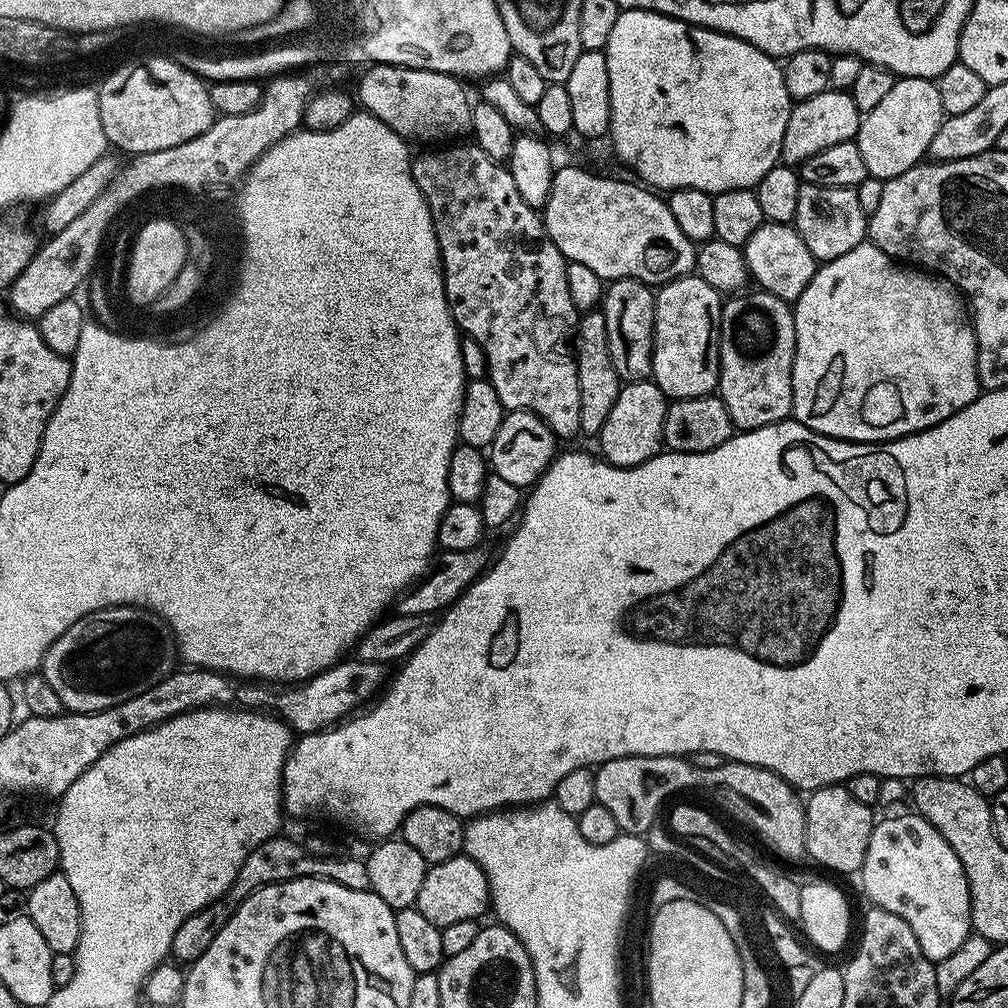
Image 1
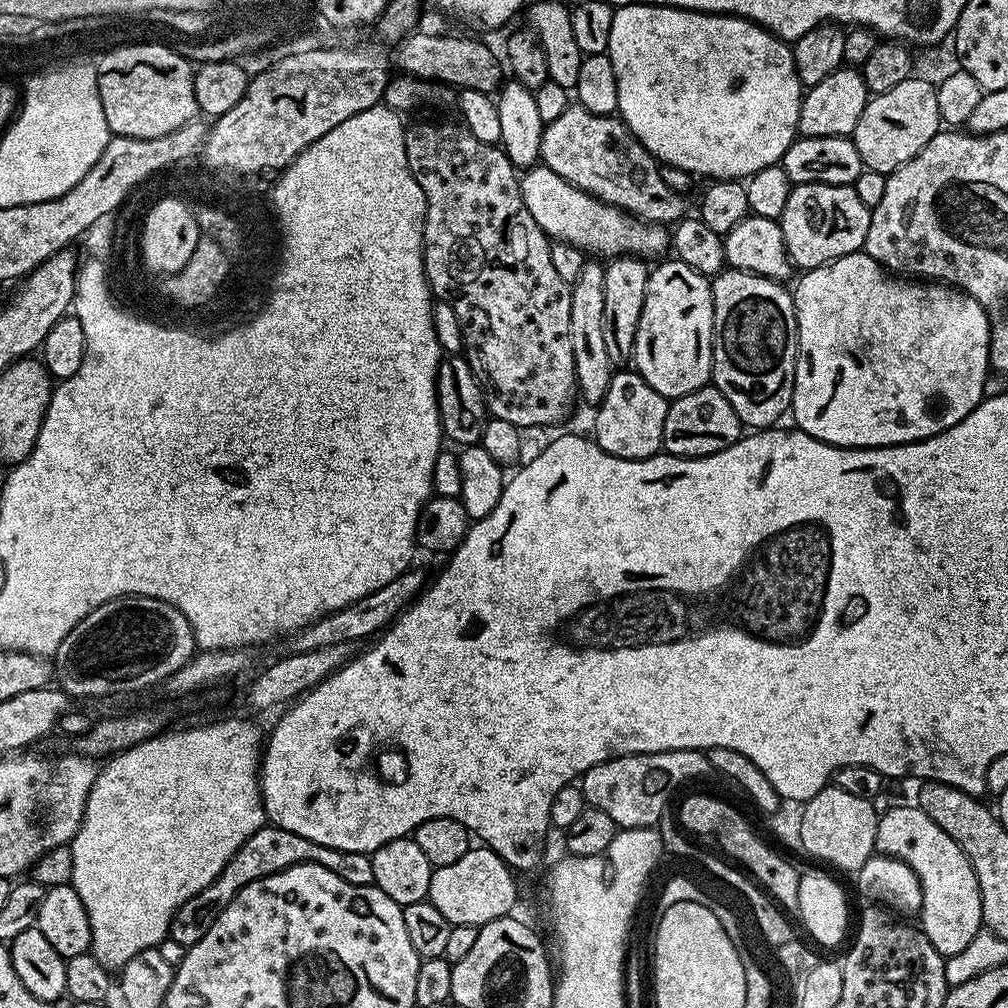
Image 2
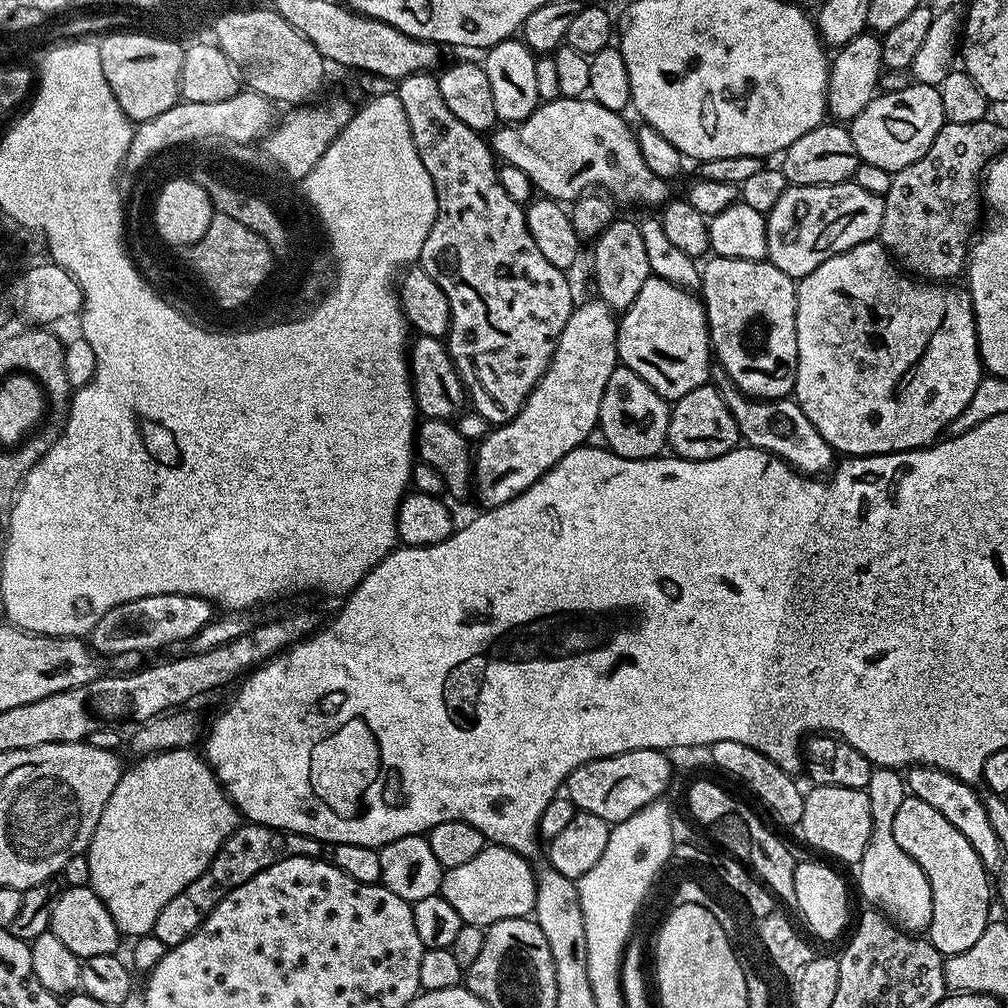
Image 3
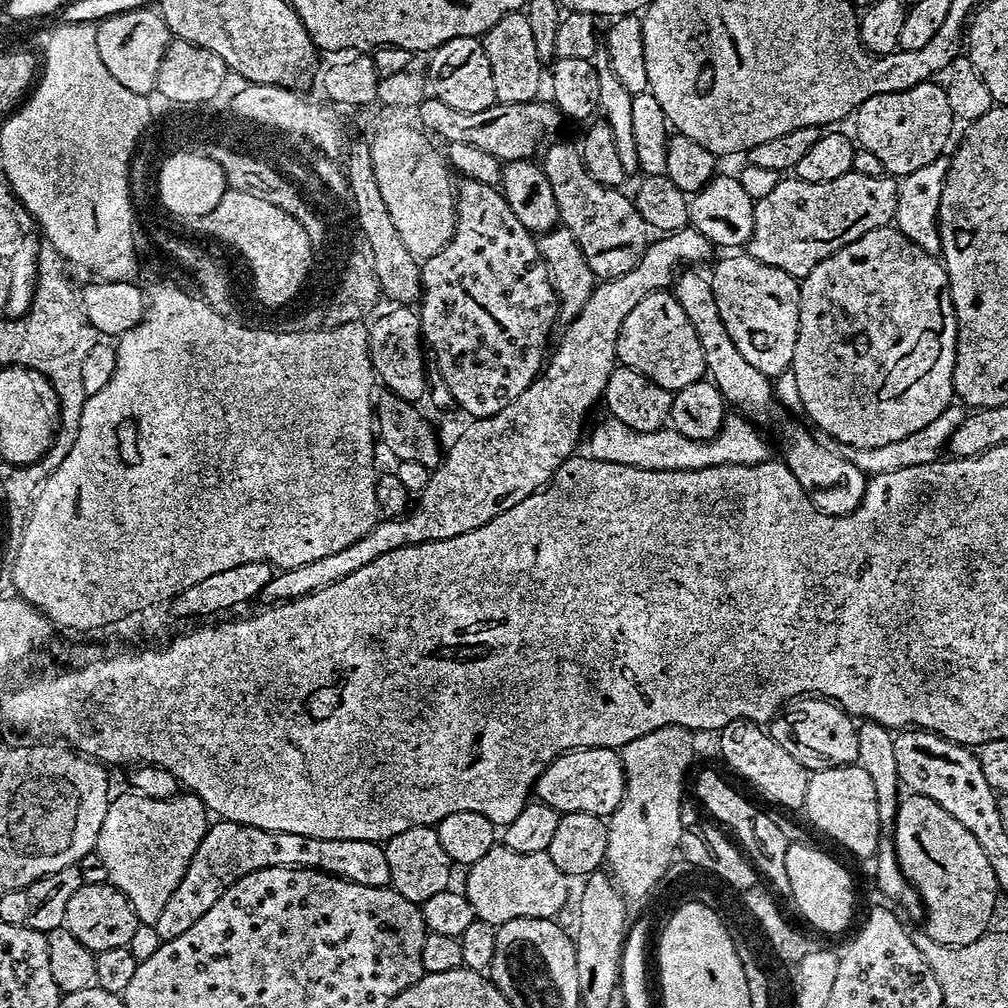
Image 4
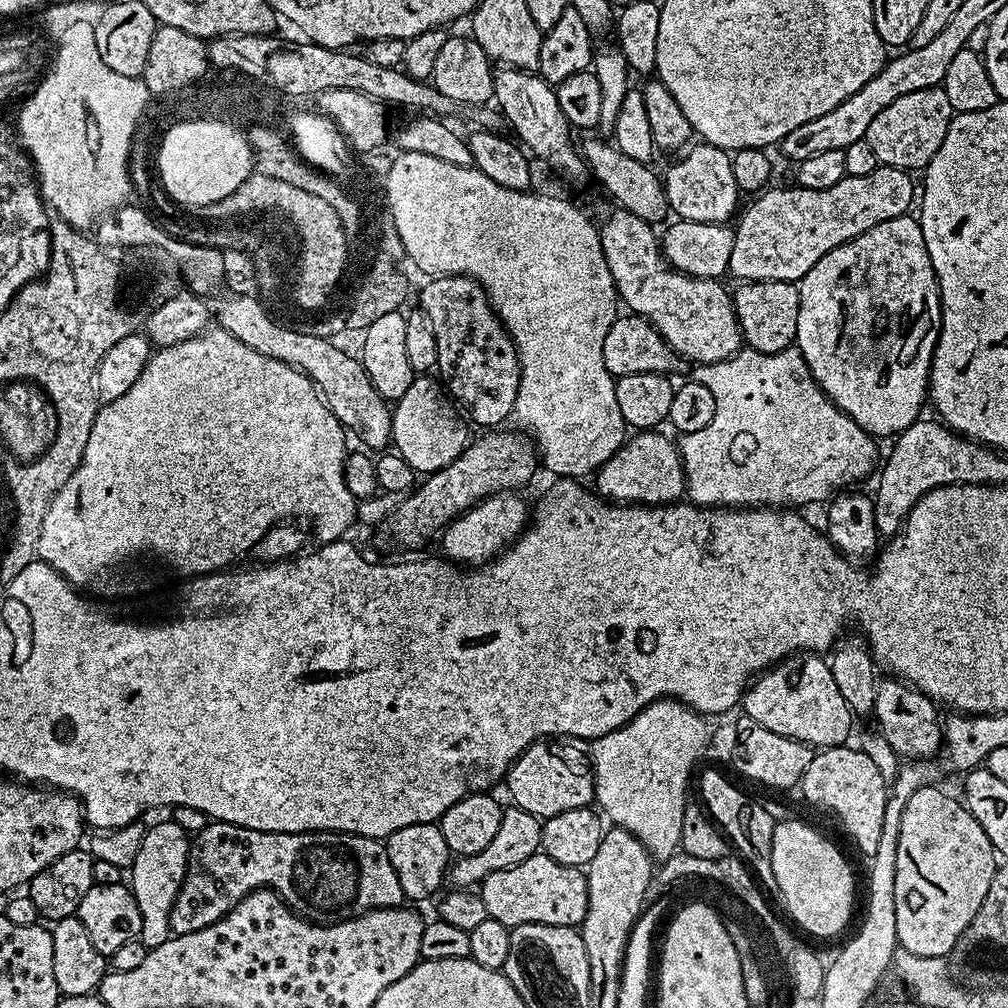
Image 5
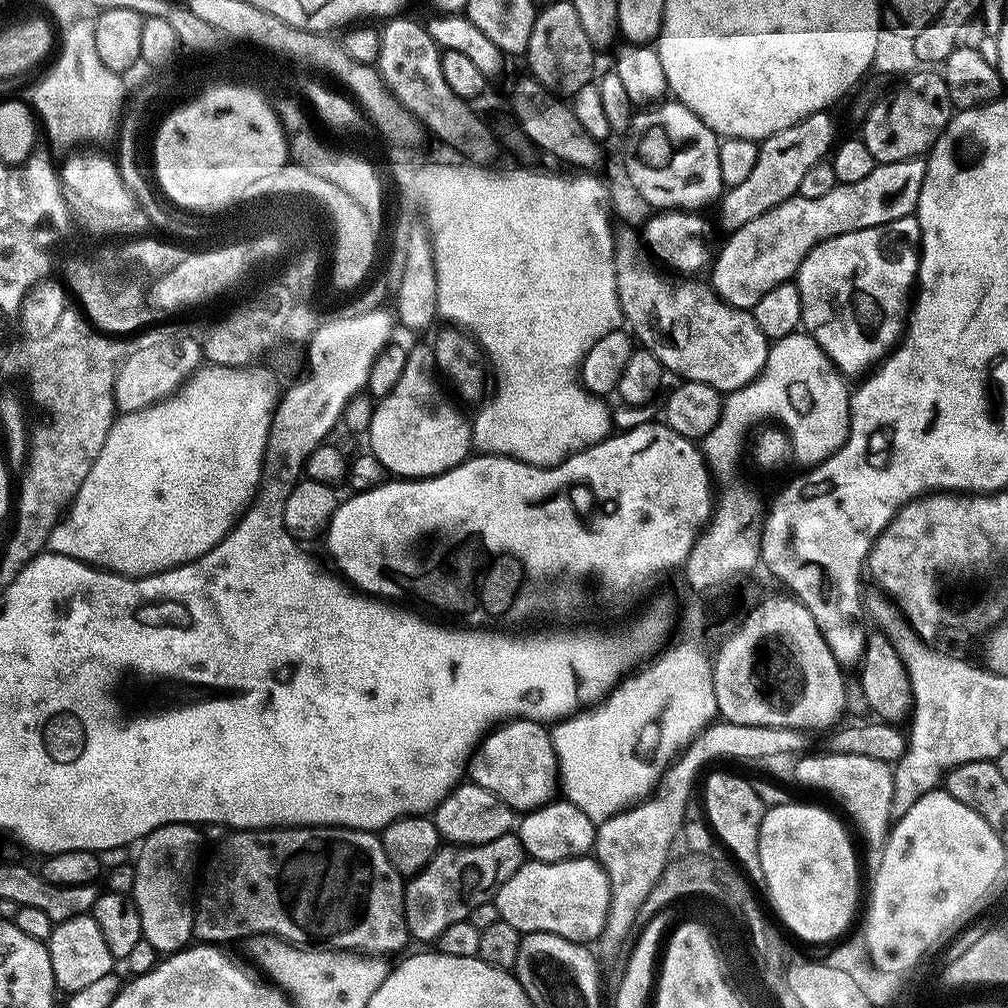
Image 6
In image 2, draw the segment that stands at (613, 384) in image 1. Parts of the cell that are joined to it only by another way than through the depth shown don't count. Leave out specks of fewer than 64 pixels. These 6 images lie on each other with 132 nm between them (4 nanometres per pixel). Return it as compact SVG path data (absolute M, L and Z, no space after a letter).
M585 259L582 274L573 284L570 298L570 346L574 354L576 387L581 401L599 406L610 390L614 365L610 354L606 354L606 338L602 338L602 321L606 318L605 265L599 259Z

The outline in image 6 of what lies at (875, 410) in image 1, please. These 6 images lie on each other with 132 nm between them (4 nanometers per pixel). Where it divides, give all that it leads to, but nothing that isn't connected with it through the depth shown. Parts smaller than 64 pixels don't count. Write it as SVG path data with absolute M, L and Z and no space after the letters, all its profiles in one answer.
M910 215L906 218L898 218L894 222L886 222L873 228L867 228L866 230L854 230L850 234L838 234L818 246L814 246L814 250L810 250L810 254L806 254L800 271L794 277L794 283L800 292L800 301L802 302L802 314L800 315L802 328L808 335L816 339L818 346L822 346L822 350L830 357L832 363L845 377L853 378L852 376L862 375L867 368L873 367L872 369L875 369L897 347L898 341L903 337L906 331L906 321L910 315L910 299L908 300L908 295L911 292L913 295L914 289L918 284L921 254L921 249L918 245L920 243L920 222L915 215Z

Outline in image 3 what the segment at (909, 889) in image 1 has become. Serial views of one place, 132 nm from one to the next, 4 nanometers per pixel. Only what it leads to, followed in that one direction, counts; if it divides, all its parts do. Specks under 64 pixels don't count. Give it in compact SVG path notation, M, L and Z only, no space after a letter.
M905 795L898 815L894 817L894 838L926 874L932 891L932 920L926 929L926 938L947 958L970 950L982 930L990 922L988 907L994 904L994 888L988 871L982 866L974 846L934 806L922 802L918 797Z

